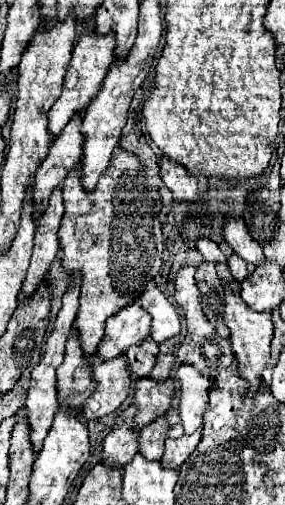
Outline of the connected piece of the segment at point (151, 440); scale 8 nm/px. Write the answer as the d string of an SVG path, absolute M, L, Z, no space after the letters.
M165 418L153 420L151 424L143 426L137 438L139 454L147 460L159 460L163 456L163 442L167 438L167 430L169 430L169 424Z

